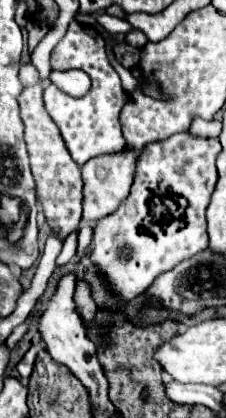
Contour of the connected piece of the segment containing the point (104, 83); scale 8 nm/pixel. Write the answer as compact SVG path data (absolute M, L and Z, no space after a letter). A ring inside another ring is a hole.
M72 20L68 24L64 38L52 50L50 62L52 62L52 70L64 72L76 68L76 70L84 70L92 80L88 94L84 94L82 98L72 98L54 84L44 88L44 96L42 96L44 106L52 116L52 120L56 122L56 126L60 128L64 144L70 156L76 160L76 164L84 166L90 158L126 150L126 140L122 136L122 126L120 126L120 112L122 106L128 102L128 96L120 84L120 76L116 74L116 70L108 60L104 38L92 26Z

